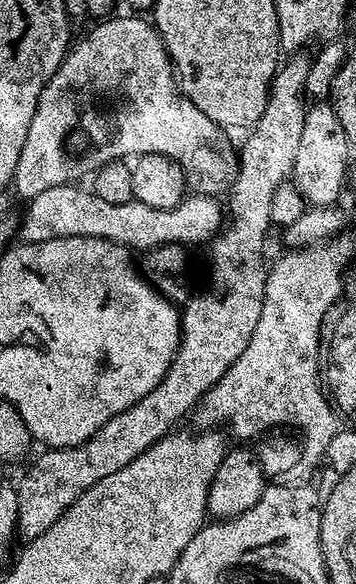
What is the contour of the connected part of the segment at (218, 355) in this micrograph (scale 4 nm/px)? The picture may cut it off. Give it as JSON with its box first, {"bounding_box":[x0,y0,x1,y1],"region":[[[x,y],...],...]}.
{"bounding_box":[17,52,311,540],"region":[[[295,52],[291,58],[276,69],[275,79],[271,81],[271,90],[267,93],[265,112],[261,112],[261,120],[250,131],[251,134],[243,142],[243,151],[237,154],[237,173],[231,185],[229,197],[225,202],[225,210],[229,217],[219,233],[211,239],[211,283],[200,294],[195,294],[181,310],[179,328],[179,350],[171,367],[165,372],[161,384],[149,392],[149,396],[141,396],[137,404],[133,404],[125,412],[113,416],[89,440],[76,446],[47,448],[43,455],[27,470],[27,475],[17,482],[17,508],[19,524],[17,527],[24,539],[30,540],[41,536],[60,516],[65,513],[97,480],[105,480],[105,476],[113,476],[113,472],[121,472],[125,464],[137,460],[141,452],[145,452],[154,442],[160,442],[166,434],[172,433],[174,422],[179,422],[187,413],[194,411],[202,403],[203,395],[209,393],[225,376],[227,369],[245,352],[249,340],[253,336],[253,328],[257,328],[257,320],[261,320],[261,304],[265,296],[265,280],[268,263],[263,263],[263,241],[267,238],[267,230],[272,229],[269,207],[273,200],[273,192],[283,182],[292,177],[297,160],[297,144],[301,141],[301,131],[305,129],[305,116],[309,105],[307,94],[307,77],[311,71],[311,58],[306,53]]]}

